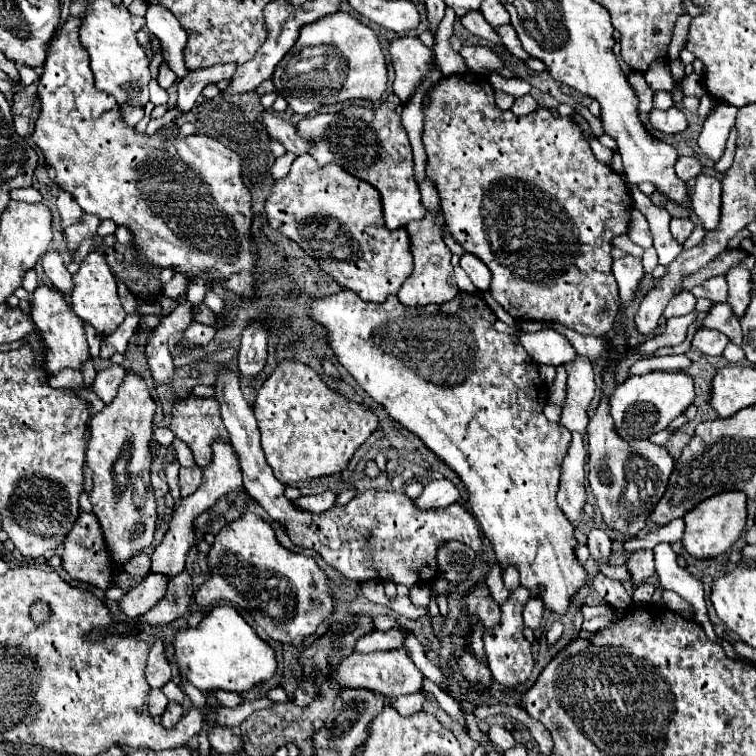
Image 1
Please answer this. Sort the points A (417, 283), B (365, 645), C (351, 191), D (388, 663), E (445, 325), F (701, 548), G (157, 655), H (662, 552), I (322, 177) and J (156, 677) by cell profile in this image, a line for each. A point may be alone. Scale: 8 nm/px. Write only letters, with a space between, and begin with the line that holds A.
A
B
C I
D
E
F
G J
H

